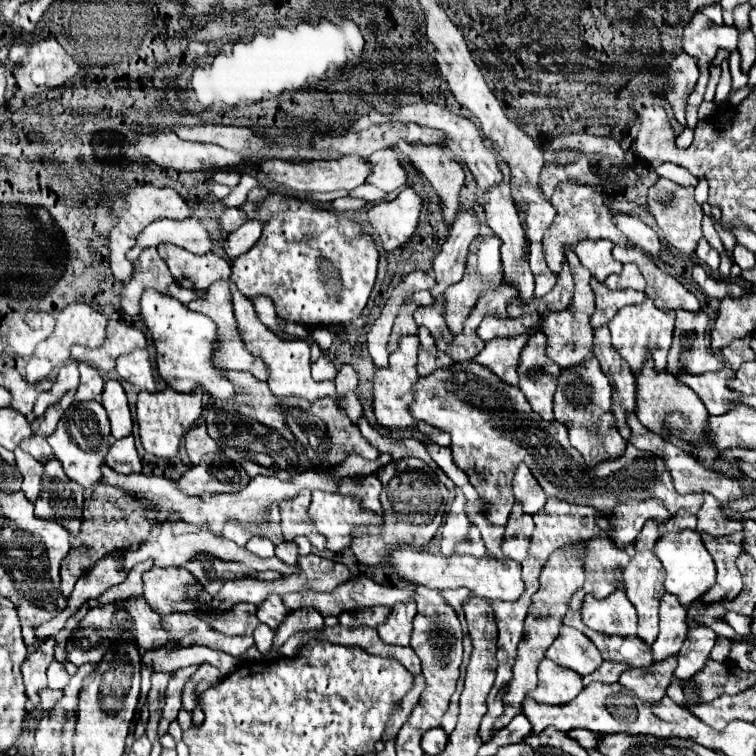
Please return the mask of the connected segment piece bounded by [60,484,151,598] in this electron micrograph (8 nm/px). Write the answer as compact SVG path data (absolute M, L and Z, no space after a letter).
M99 484L93 488L93 494L85 501L81 532L71 539L71 550L62 561L60 569L60 590L65 598L70 596L83 569L96 564L97 561L115 555L121 548L141 544L151 534L151 520L145 518L145 508L139 508L133 496L125 496L119 488Z

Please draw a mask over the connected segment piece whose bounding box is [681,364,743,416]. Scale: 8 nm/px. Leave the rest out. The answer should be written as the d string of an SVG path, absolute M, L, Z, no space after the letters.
M726 364L719 372L707 372L699 376L681 374L681 380L703 400L707 412L717 416L717 414L727 412L729 406L739 402L739 398L743 396L728 386L728 381L734 376L735 371Z

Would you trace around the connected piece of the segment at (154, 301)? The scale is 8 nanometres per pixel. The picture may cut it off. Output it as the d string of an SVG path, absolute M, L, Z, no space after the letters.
M147 288L141 296L141 314L145 326L151 330L151 338L157 348L157 370L159 376L177 392L193 392L197 386L205 388L207 396L225 402L235 396L235 388L225 376L223 368L213 364L213 354L217 350L217 324L207 316L189 310L175 298L159 294Z

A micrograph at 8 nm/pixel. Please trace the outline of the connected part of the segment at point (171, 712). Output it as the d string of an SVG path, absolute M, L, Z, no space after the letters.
M189 666L189 668L179 668L173 672L167 692L165 692L165 708L163 708L163 716L159 722L159 734L165 734L169 722L173 722L177 718L177 712L181 708L181 692L183 692L185 676L191 676L195 670L197 670L197 666Z

